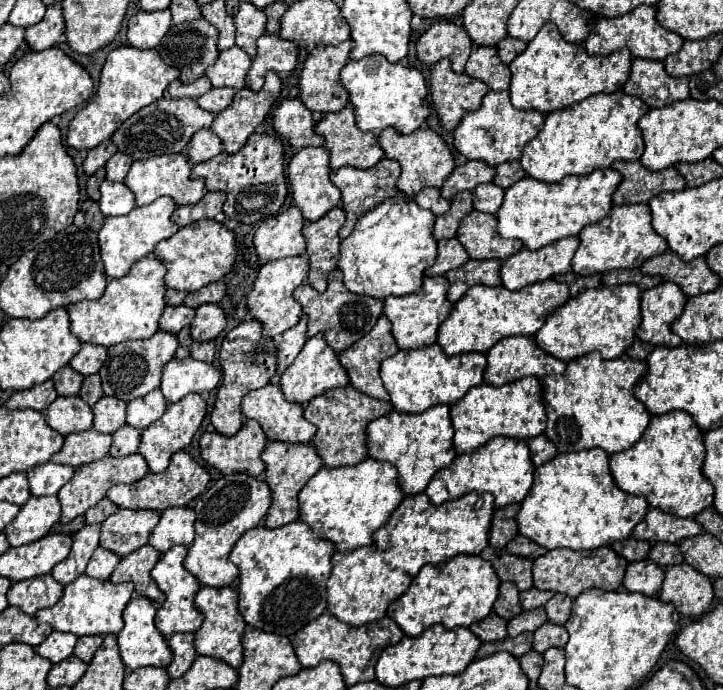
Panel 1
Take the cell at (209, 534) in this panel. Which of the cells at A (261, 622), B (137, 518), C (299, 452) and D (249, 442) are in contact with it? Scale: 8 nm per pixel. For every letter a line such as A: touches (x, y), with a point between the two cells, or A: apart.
A: touches (234, 546)
B: apart
C: touches (271, 498)
D: touches (244, 472)

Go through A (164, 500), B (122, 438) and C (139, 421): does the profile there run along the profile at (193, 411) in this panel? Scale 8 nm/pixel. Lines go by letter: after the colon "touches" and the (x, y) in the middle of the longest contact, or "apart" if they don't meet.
A: touches (168, 464)
B: touches (140, 440)
C: touches (157, 419)

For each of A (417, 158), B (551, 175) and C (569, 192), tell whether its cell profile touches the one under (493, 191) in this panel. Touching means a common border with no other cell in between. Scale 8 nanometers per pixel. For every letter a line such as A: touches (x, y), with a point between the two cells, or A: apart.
A: apart
B: apart
C: touches (502, 201)

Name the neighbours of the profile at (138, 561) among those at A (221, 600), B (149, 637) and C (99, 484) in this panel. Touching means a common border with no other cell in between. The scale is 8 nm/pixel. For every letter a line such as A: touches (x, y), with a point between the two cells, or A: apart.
A: apart
B: touches (148, 599)
C: apart

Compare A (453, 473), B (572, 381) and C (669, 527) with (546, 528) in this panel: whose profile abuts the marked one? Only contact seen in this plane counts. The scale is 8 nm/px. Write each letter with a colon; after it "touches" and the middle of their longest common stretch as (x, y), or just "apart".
A: touches (531, 485)
B: touches (586, 449)
C: touches (639, 521)

